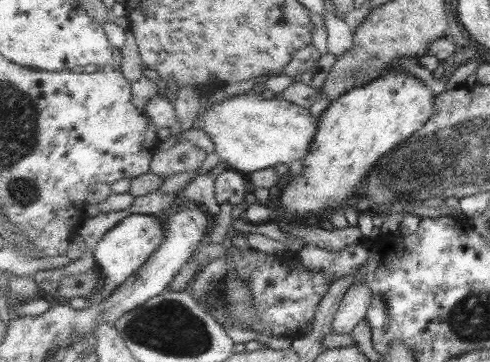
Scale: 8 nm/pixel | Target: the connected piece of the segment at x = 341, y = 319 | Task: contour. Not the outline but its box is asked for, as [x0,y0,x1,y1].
[334,284,373,334]

